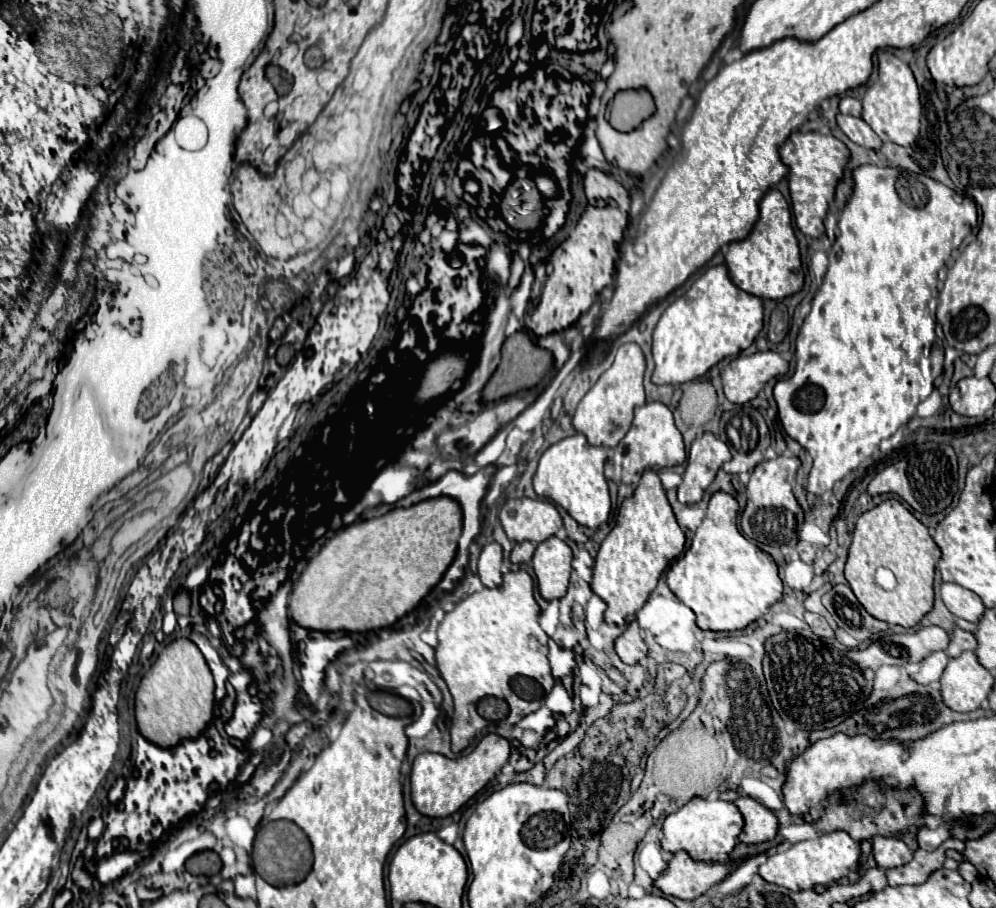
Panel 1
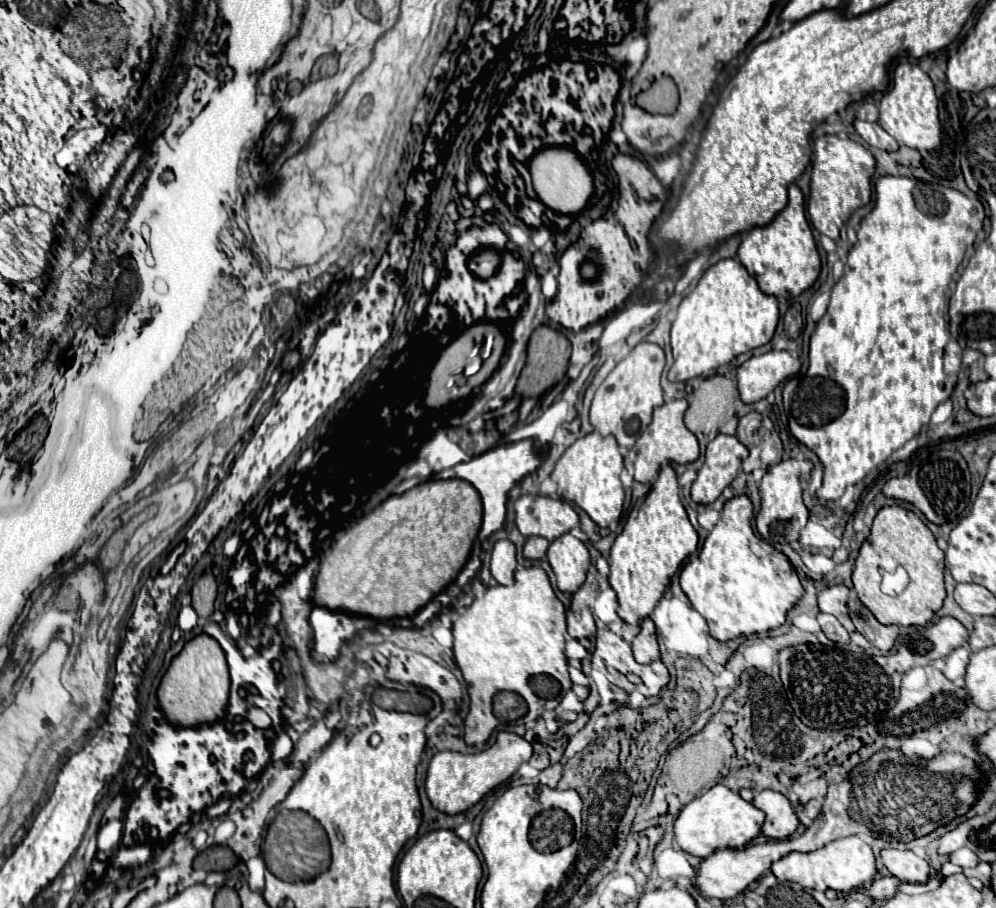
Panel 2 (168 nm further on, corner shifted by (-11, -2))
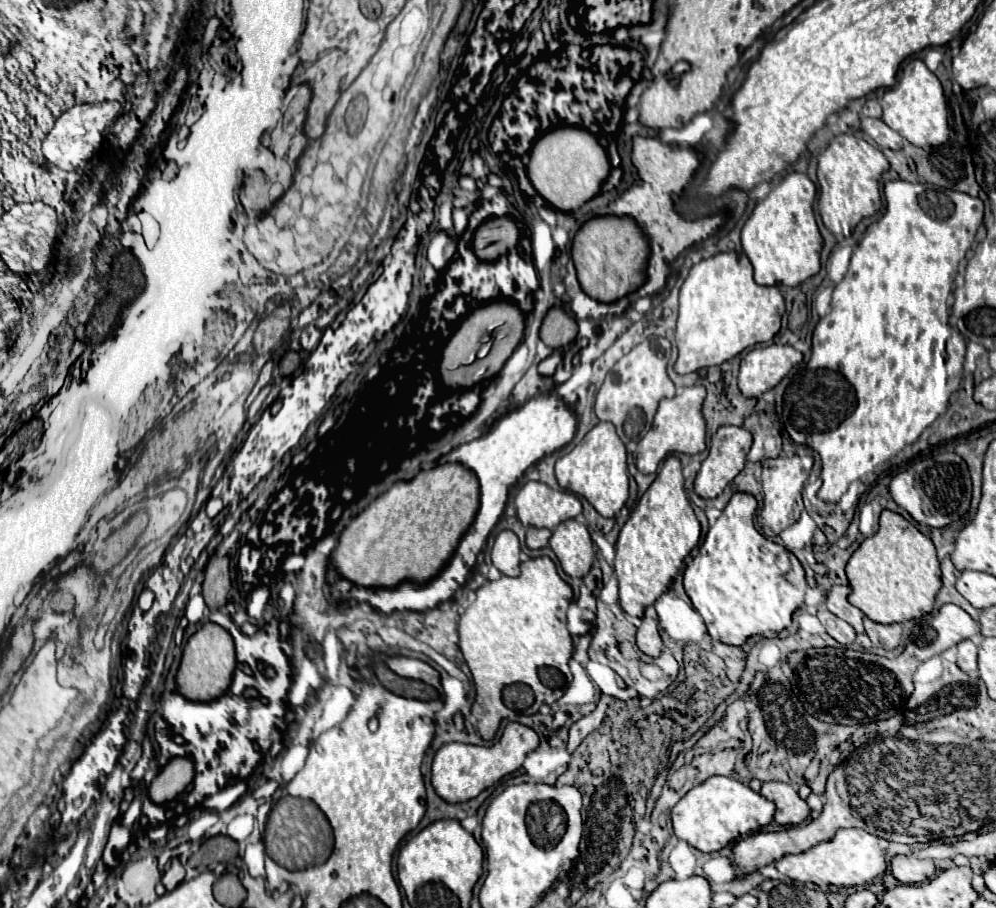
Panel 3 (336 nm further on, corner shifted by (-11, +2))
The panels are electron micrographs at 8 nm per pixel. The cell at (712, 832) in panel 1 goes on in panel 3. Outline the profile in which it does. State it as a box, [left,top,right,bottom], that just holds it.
[671,776,775,852]

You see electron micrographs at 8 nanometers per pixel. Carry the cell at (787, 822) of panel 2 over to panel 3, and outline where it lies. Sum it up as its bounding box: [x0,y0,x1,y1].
[761,782,809,826]

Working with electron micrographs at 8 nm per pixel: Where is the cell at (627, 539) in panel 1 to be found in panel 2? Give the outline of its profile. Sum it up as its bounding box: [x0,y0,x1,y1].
[609,466,697,625]

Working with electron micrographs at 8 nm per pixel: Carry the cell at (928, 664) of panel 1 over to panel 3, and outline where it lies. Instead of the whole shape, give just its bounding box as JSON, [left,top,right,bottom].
[957,640,977,672]

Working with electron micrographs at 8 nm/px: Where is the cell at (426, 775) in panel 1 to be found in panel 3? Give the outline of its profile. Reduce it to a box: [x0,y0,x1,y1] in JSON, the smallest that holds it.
[431,722,539,804]

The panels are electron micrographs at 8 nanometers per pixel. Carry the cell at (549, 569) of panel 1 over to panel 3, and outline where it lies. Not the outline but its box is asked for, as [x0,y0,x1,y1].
[549,520,595,578]

